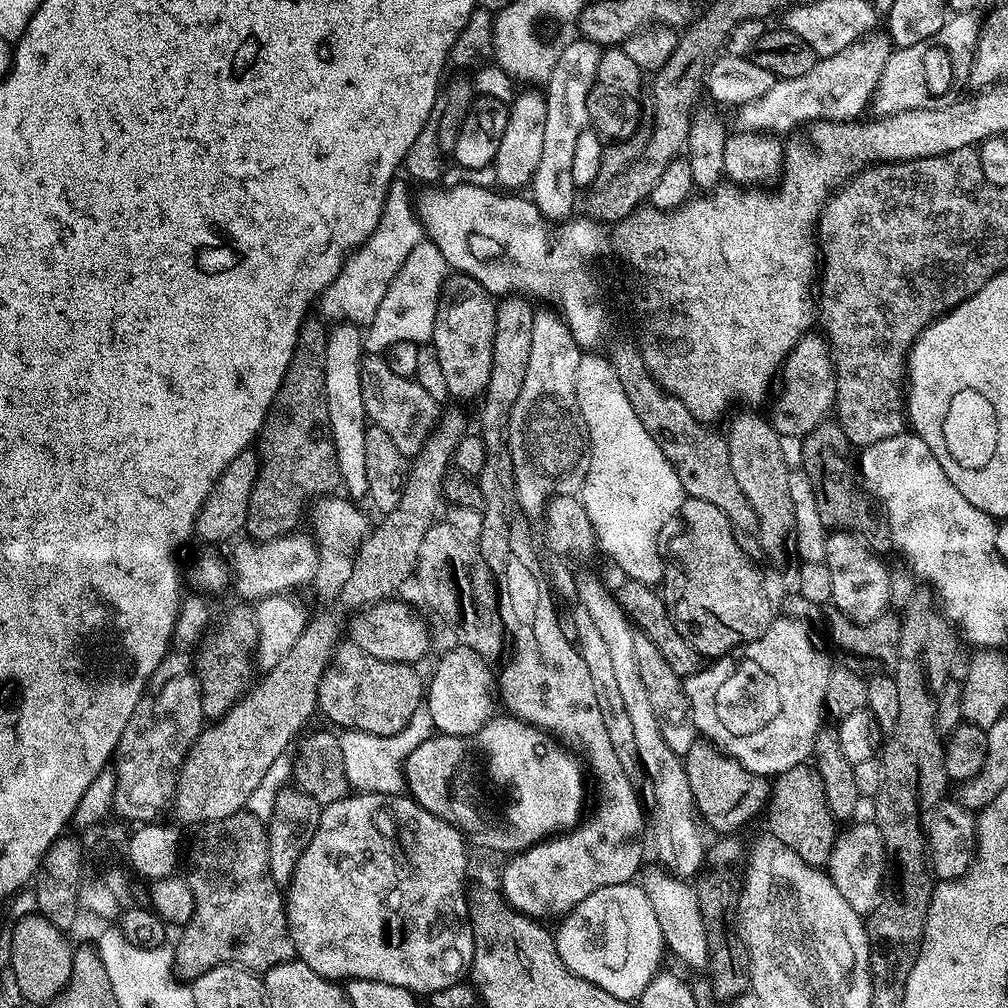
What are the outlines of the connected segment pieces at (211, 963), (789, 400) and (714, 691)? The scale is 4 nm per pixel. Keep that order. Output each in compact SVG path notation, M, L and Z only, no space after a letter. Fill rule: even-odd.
M241 810L230 814L222 820L212 820L211 823L203 825L196 837L192 840L192 849L187 849L186 860L188 856L188 873L186 879L190 886L190 894L194 894L194 912L188 924L183 925L180 941L174 944L174 972L181 981L191 982L196 980L202 974L206 974L206 970L217 968L223 964L234 964L242 968L248 969L249 972L263 974L271 970L274 966L285 964L291 960L297 959L296 947L292 941L292 935L288 929L288 910L286 907L285 897L282 895L281 885L274 882L274 878L270 878L270 850L268 849L268 830L265 821L260 821L254 813L249 810Z
M809 330L794 345L788 359L782 365L784 389L772 408L772 429L782 438L810 435L825 421L827 412L833 411L836 403L836 363L832 360L832 347L819 331Z
M777 615L757 640L735 648L684 680L692 724L703 739L730 758L742 762L746 770L775 778L811 757L814 738L822 726L820 719L826 716L824 699L833 667L833 661L828 661L827 654L812 641L812 632L802 621Z

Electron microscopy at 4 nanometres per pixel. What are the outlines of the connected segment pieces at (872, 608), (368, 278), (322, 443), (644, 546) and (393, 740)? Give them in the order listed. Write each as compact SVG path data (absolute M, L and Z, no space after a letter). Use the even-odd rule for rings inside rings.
M836 530L826 539L823 563L830 570L831 603L853 624L869 624L889 611L889 565L880 560L883 559L853 533Z
M393 179L388 187L378 226L374 226L364 244L348 253L338 278L334 278L329 288L320 293L318 305L320 304L321 317L332 322L349 321L359 326L367 326L374 314L378 314L378 306L382 306L382 298L386 298L386 290L390 290L390 282L394 282L398 270L402 270L402 262L406 262L410 250L414 250L414 246L418 246L418 242L425 239L410 192L408 196L409 181L400 179Z
M305 319L300 327L292 361L260 428L258 471L248 503L246 532L251 539L261 542L289 535L299 525L296 523L300 515L303 512L305 515L309 501L335 493L342 484L334 438L331 437L324 381L329 329L323 319L312 319Z
M610 416L608 424L592 424L588 445L590 470L586 470L578 498L590 518L595 541L629 581L659 585L666 567L665 557L660 557L660 527L679 513L686 499L678 474L646 426L632 424L632 416Z
M427 710L415 712L410 722L398 734L379 736L369 732L353 732L344 730L339 733L342 754L346 762L346 778L356 792L377 792L387 796L399 796L405 791L404 764L408 755L422 742L433 735L432 716Z

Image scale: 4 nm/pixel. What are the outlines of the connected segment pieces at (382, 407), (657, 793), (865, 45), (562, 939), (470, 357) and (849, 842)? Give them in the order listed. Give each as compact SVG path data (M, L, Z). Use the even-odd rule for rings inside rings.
M380 354L369 355L363 361L360 378L361 397L367 419L390 435L394 446L397 446L404 456L415 456L439 419L439 403L432 399L413 377L394 374L394 370L390 370L390 366Z
M592 572L575 573L576 600L579 607L598 626L606 647L610 649L614 674L622 702L626 705L626 712L630 714L630 722L634 725L634 738L638 745L638 754L643 771L648 772L652 782L652 800L656 803L656 848L660 851L659 863L667 868L673 876L681 878L695 877L704 862L706 840L700 837L701 825L698 823L696 803L692 800L690 782L686 778L686 770L681 757L666 746L665 729L662 721L656 715L654 706L650 702L650 694L646 694L646 685L642 683L642 674L638 674L638 662L634 658L634 624L624 612L614 595L613 589L608 589Z
M873 30L838 54L819 57L806 74L798 78L778 78L763 96L739 105L735 111L735 127L739 131L788 134L815 120L859 119L863 115L862 110L868 108L873 99L893 49L887 31Z
M639 883L602 886L602 890L594 890L590 898L582 898L582 902L571 908L560 922L560 929L555 929L554 935L562 962L566 962L568 969L578 974L578 978L586 978L586 982L606 990L606 994L614 994L614 998L639 1001L642 990L646 990L648 983L661 971L660 955L666 952L662 926L658 926L658 917L650 906L650 898L646 898Z
M464 272L449 275L441 284L430 344L435 349L439 365L446 377L449 397L457 396L460 400L483 397L492 369L496 306L497 301L492 295Z
M852 822L848 828L839 833L830 850L830 858L826 865L829 878L838 886L838 894L846 898L850 910L854 910L861 918L867 917L877 904L880 903L884 884L884 868L886 872L886 857L884 855L884 843L882 834L874 822L868 824L856 824Z

